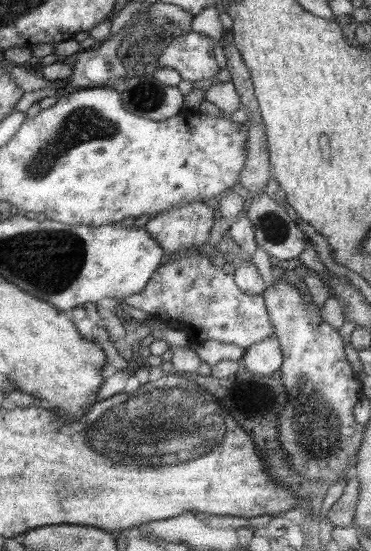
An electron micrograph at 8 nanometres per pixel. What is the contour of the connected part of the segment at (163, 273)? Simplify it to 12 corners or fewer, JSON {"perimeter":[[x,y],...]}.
{"perimeter":[[175,255],[122,302],[189,341],[275,334],[234,261]]}

